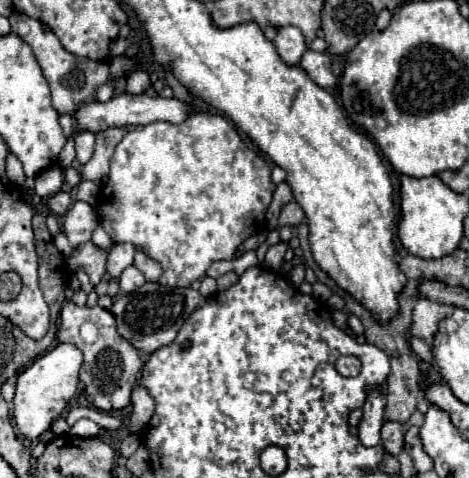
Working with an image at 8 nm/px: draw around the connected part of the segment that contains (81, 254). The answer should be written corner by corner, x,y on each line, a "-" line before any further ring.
86,242
74,250
74,256
68,260
68,266
72,270
82,266
86,274
90,276
90,282
96,286
102,280
102,276
106,274
106,258
108,258
108,250
92,242

